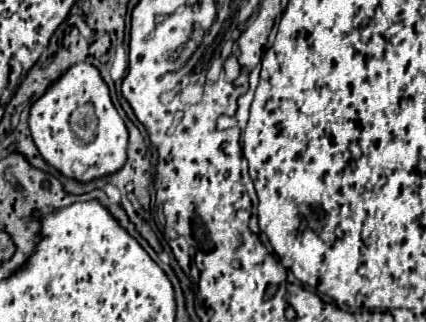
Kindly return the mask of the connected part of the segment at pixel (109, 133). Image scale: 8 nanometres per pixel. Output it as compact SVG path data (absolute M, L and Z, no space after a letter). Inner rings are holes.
M85 62L73 64L45 90L39 100L33 102L29 112L29 128L33 134L33 142L37 144L37 148L41 148L43 158L61 174L79 182L89 182L93 178L113 174L127 160L125 122L115 110L109 88L103 82L99 70ZM79 108L83 108L89 116L83 118L79 124L71 124L71 116ZM89 126L91 132L85 132Z

